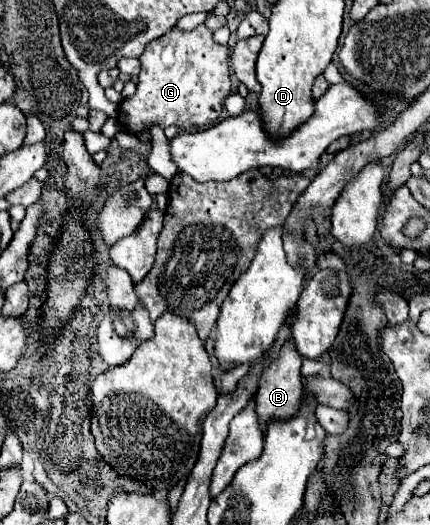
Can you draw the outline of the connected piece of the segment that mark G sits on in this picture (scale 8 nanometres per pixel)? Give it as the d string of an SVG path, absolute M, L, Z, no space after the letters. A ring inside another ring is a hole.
M204 23L192 31L170 29L144 49L140 63L142 71L134 97L124 99L118 107L118 123L124 125L128 133L138 135L154 123L160 127L180 125L182 129L208 127L220 117L224 101L230 95L228 47L214 43L212 31L206 29Z

